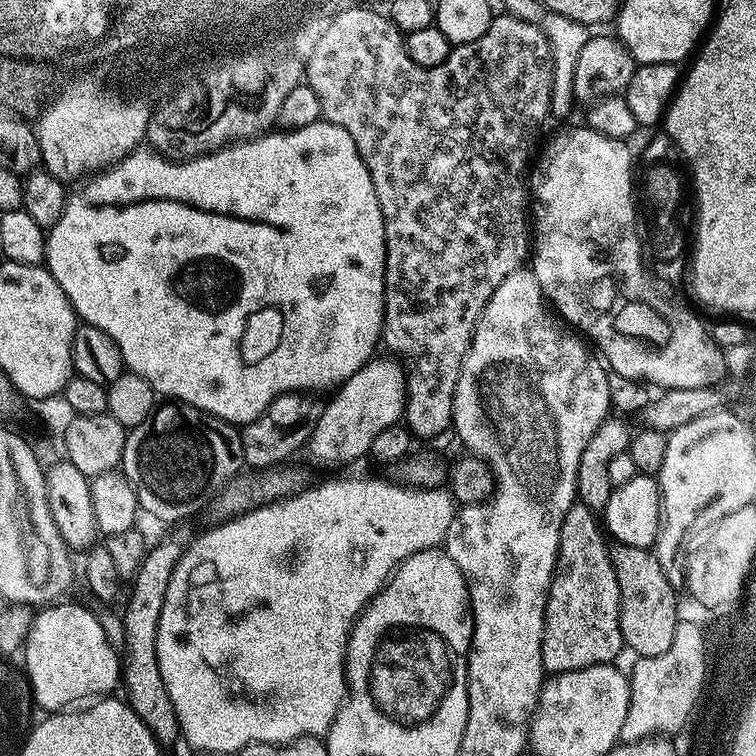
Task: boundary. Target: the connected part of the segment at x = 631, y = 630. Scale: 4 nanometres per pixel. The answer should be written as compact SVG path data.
M609 543L608 557L614 566L614 574L618 578L618 594L620 595L620 629L625 645L636 651L637 657L657 656L670 650L670 642L674 642L674 630L678 627L676 620L676 592L668 581L665 565L656 559L647 548L626 546L625 544Z

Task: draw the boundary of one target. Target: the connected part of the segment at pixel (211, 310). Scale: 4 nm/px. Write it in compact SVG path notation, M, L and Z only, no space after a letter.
M321 118L314 121L310 126L261 134L251 140L221 148L219 152L210 152L207 156L200 156L195 160L185 162L173 162L155 151L144 151L131 152L127 159L121 161L115 168L109 169L104 175L93 179L90 182L93 182L93 184L88 185L81 192L73 191L69 195L68 205L62 214L62 218L58 220L46 236L46 267L48 271L56 279L58 286L62 286L62 290L71 302L77 317L83 323L110 334L110 338L114 338L114 342L118 342L118 350L122 350L122 358L127 371L146 378L146 382L150 382L152 389L161 397L171 398L173 401L194 406L200 409L201 413L216 416L219 420L225 420L227 424L243 426L249 424L254 418L262 416L279 396L312 394L308 392L320 392L323 388L328 388L327 390L335 389L351 378L363 364L367 364L369 360L377 355L376 343L380 340L380 331L386 328L384 319L384 219L382 218L382 210L378 206L376 187L358 154L358 146L354 146L354 138L350 138L350 134L346 134L346 130L342 130L342 126L331 124L329 120Z

